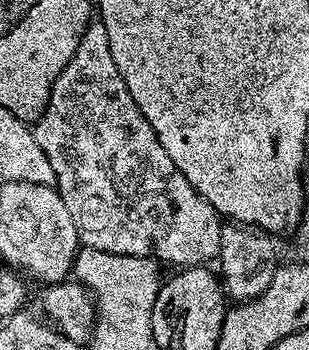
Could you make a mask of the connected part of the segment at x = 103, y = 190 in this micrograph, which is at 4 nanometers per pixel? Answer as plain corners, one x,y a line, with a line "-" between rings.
99,18
85,28
83,38
79,38
79,50
63,66
59,78
53,80
47,106
32,129
35,142
39,142
47,162
51,162
51,170
55,170
57,193
63,198
63,206
67,206
78,241
84,247
124,256
151,256
162,265
205,266
216,261
221,249
222,217
183,178
175,162
167,158
167,150
159,146
155,130
135,106
123,74
119,74
119,66
111,58
107,26

